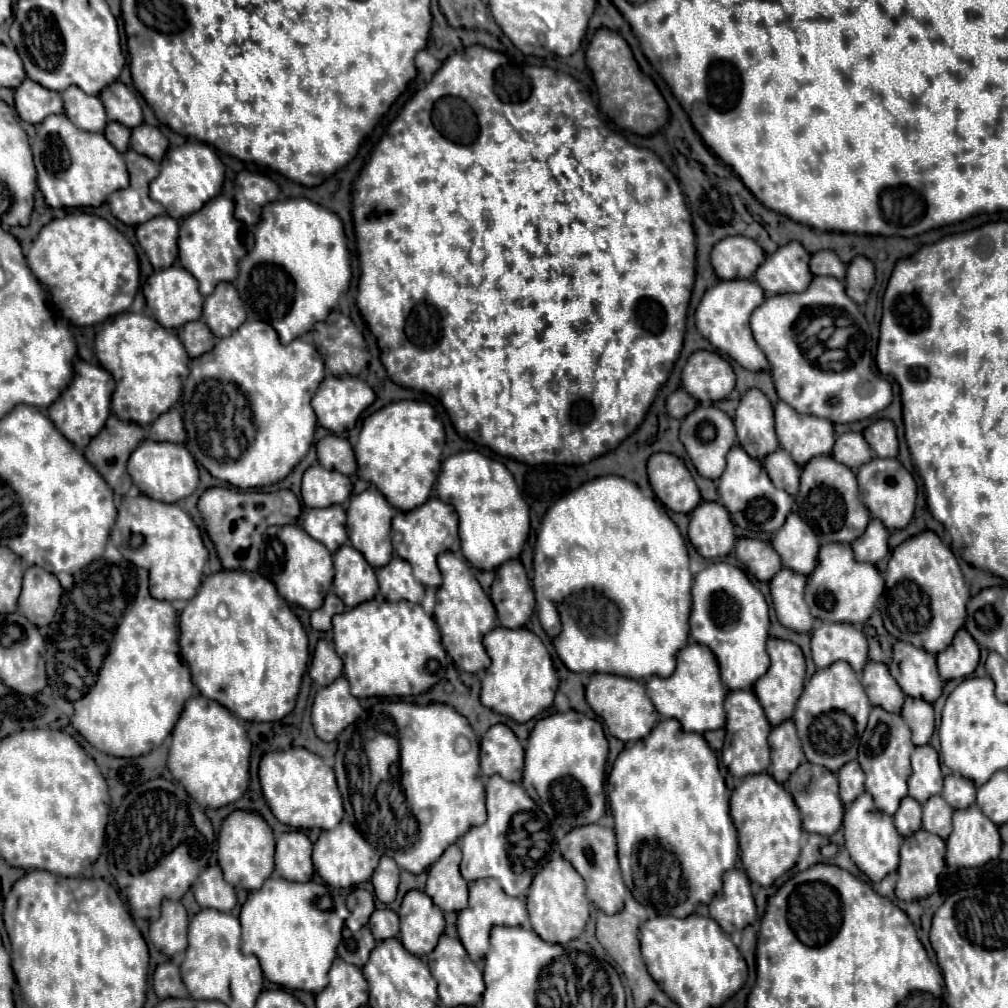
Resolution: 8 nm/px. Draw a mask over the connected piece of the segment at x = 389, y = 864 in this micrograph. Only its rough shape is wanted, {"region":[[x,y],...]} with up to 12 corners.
{"region":[[381,857],[371,883],[383,903],[397,895],[399,867]]}

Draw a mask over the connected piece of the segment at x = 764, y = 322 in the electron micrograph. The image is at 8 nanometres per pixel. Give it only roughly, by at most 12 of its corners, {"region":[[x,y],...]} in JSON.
{"region":[[835,277],[767,297],[751,315],[779,399],[831,423],[861,421],[893,399],[873,355],[825,371],[793,328],[801,307],[861,321]]}

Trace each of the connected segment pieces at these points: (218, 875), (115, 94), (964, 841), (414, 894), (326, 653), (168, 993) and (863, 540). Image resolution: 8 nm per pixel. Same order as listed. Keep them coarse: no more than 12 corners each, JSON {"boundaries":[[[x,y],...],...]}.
{"boundaries":[[[209,865],[193,885],[201,907],[231,911],[233,885],[221,867]],[[125,83],[99,93],[111,121],[141,125],[139,101]],[[977,805],[953,811],[947,865],[981,867],[1001,851]],[[423,891],[399,907],[403,947],[425,957],[445,929],[443,911]],[[319,639],[309,675],[329,685],[343,673],[331,639]],[[157,965],[153,989],[159,999],[187,997],[179,967]],[[871,519],[851,543],[855,559],[881,561],[889,553],[885,525]]]}

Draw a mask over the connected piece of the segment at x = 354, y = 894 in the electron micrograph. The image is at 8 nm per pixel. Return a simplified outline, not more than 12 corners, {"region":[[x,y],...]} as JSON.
{"region":[[353,889],[347,897],[347,927],[359,931],[373,913],[373,895]]}

